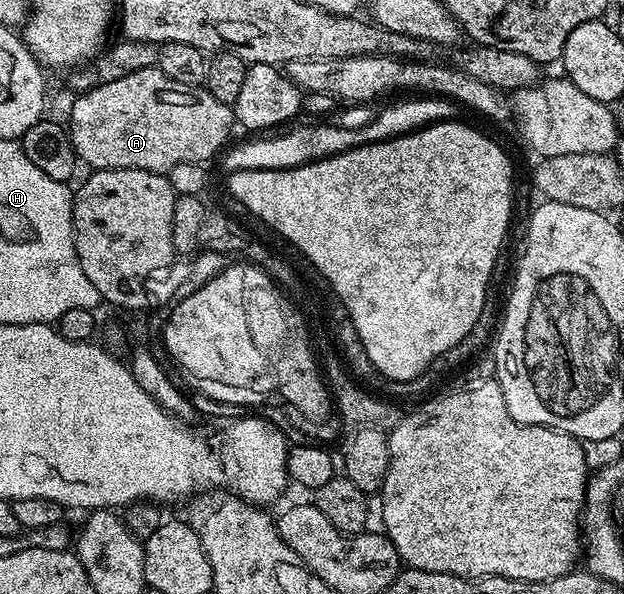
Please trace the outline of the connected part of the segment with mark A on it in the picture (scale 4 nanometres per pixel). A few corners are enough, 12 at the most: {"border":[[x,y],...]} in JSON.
{"border":[[155,67],[77,94],[91,170],[223,152],[234,110]]}

